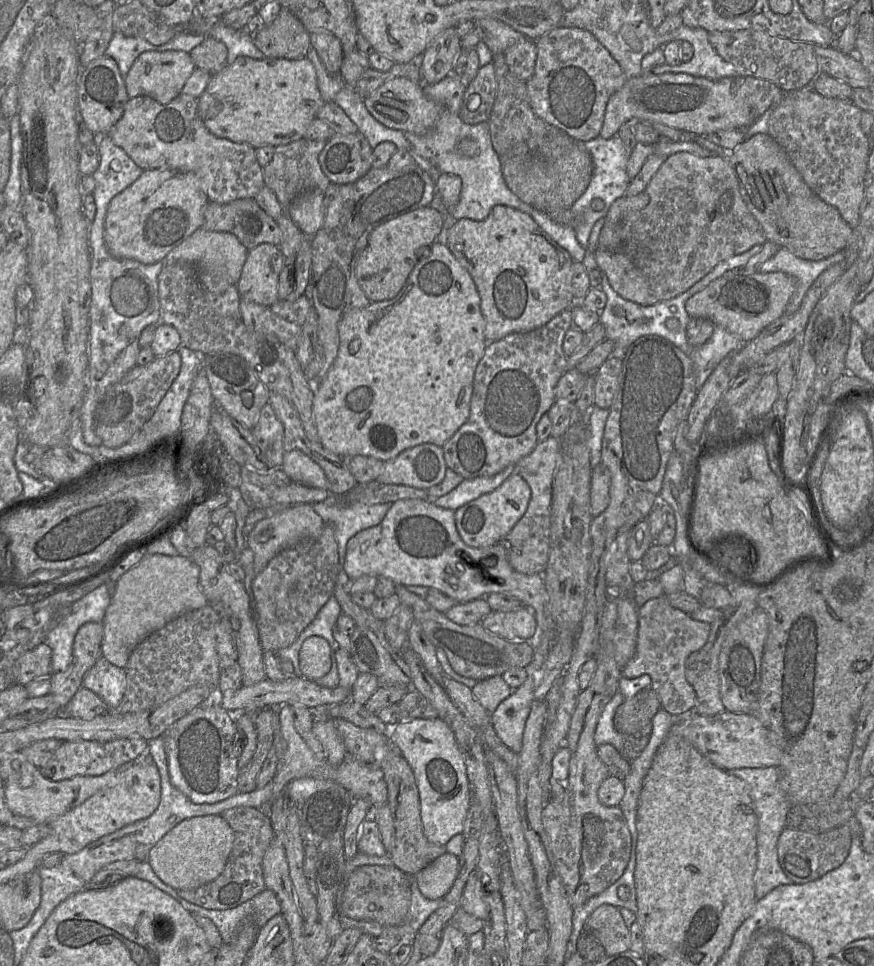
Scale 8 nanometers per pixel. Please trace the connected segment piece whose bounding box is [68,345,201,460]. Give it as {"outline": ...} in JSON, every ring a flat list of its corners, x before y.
{"outline":[[181,345,178,348,178,352,181,356,181,367,179,374,167,390,160,404,158,405,155,413,147,421,140,431,135,433,128,442,117,448,111,448,104,445,91,446,85,443,83,438,82,425,80,418,76,418,68,431,68,442,69,444,79,452,90,455,95,460,114,458,122,455,127,455,135,452,141,452,145,450,151,443,159,439,162,436,172,435,180,432,181,415,183,412,184,405,189,397,190,389,194,380,194,377,198,370,201,368,200,356,193,350]]}

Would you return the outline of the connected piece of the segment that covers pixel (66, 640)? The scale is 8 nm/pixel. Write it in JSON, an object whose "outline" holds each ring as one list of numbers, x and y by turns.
{"outline":[[104,583,62,610,44,641,52,649,52,674,68,668,78,629,87,622,103,622,111,599]]}

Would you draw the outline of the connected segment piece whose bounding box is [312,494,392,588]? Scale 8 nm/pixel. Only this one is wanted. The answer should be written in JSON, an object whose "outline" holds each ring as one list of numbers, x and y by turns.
{"outline":[[330,494,324,501,315,502,314,504,312,504,313,509,318,515,322,517,324,523,331,525,335,531,339,553,339,572,337,584,348,588,351,582,350,578,343,568,348,541,358,532,380,524,385,518,388,510,390,509,391,504,392,503,354,504,346,506,339,503,339,496,335,494]]}

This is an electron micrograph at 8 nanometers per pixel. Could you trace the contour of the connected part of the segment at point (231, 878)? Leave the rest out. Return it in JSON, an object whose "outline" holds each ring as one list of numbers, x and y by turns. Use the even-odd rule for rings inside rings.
{"outline":[[237,807,226,810,220,815,234,832,232,849,223,872,212,882,198,888,178,890,181,898,210,910,235,908,265,890,262,861,275,837,270,817,260,809]]}

